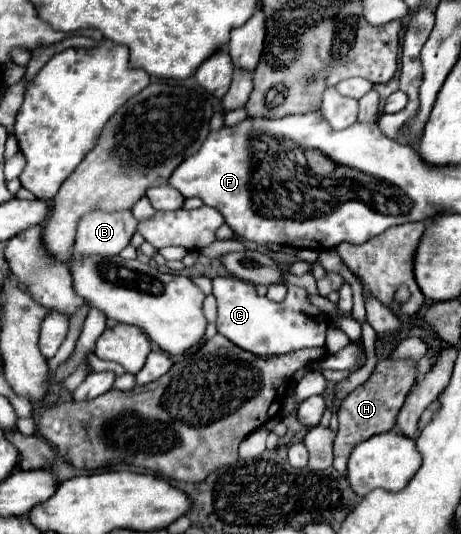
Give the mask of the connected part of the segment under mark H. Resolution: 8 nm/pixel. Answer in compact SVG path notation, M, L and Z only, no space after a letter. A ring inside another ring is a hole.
M384 358L376 370L372 372L372 376L368 378L366 384L358 386L356 390L352 390L340 404L338 408L338 434L334 440L334 468L340 470L340 474L346 476L346 464L350 458L350 452L354 450L354 446L358 442L368 440L374 434L382 434L388 432L396 426L396 416L404 404L406 394L410 392L410 388L416 382L416 370L414 370L414 362L410 360L390 360Z

